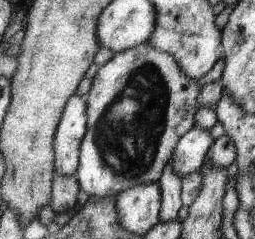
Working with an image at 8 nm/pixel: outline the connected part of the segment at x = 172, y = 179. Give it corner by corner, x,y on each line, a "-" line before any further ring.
169,163
165,168
163,178
158,182
163,193
160,222
175,222
175,220
178,220
179,212
183,208
182,182
183,178
179,178
179,174

